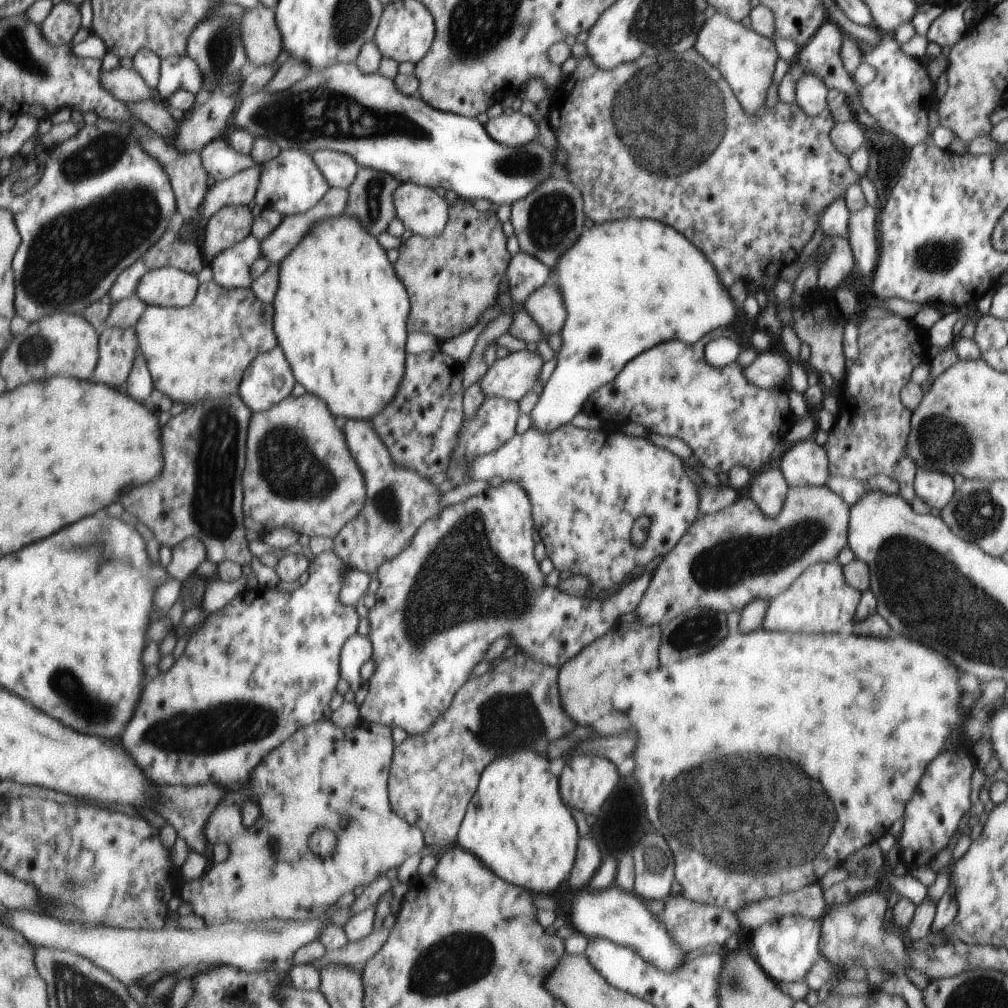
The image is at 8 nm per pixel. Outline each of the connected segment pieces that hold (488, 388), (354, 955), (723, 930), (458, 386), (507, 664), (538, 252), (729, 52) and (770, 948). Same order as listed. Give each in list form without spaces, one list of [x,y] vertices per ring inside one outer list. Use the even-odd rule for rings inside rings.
[[[528,349],[517,352],[501,351],[496,362],[487,368],[486,374],[481,378],[480,388],[486,397],[502,397],[519,402],[527,392],[538,394],[543,390],[544,386],[538,384],[540,368],[542,368],[542,360],[539,353],[532,354]]]
[[[383,927],[379,931],[373,931],[362,940],[351,942],[348,947],[342,948],[342,950],[326,950],[321,958],[314,958],[314,961],[309,964],[321,973],[323,969],[331,965],[351,965],[362,972],[366,962],[382,949],[389,936],[390,930]]]
[[[671,894],[666,899],[662,912],[656,916],[659,916],[659,920],[667,925],[668,932],[675,938],[676,944],[684,949],[684,952],[692,952],[692,950],[704,948],[708,944],[718,944],[718,946],[725,948],[726,940],[732,934],[742,930],[740,920],[734,911],[688,900],[681,894]]]
[[[441,350],[408,354],[406,365],[398,394],[374,418],[374,422],[371,420],[371,424],[400,468],[430,478],[446,472],[446,468],[450,467],[450,458],[454,460],[454,450],[458,450],[458,432],[463,430],[462,394],[466,394],[462,386],[464,368]]]
[[[520,652],[508,660],[498,660],[494,666],[496,668],[486,674],[468,680],[459,689],[451,707],[426,733],[408,736],[394,748],[389,776],[390,804],[404,821],[422,830],[425,845],[437,849],[438,855],[457,844],[459,827],[483,771],[497,759],[522,749],[546,756],[549,745],[556,738],[566,737],[566,732],[570,730],[570,720],[560,700],[559,668],[540,664],[540,661],[532,660],[532,656]]]
[[[551,177],[538,186],[539,188],[527,198],[512,205],[509,221],[520,244],[520,250],[538,257],[540,262],[548,266],[551,273],[558,258],[576,244],[586,228],[583,195],[570,179]]]
[[[716,13],[706,21],[699,33],[696,50],[723,74],[727,84],[734,90],[734,96],[748,114],[754,115],[765,106],[772,85],[774,66],[778,62],[772,39],[762,38],[754,29],[746,28],[740,21],[731,20],[723,13]]]
[[[800,915],[770,920],[752,933],[752,952],[764,972],[776,982],[800,982],[820,957],[820,921]]]

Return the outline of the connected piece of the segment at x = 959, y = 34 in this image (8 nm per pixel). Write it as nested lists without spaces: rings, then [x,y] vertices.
[[[964,3],[956,8],[945,8],[932,23],[928,33],[925,35],[928,41],[936,43],[940,47],[954,47],[967,35],[969,25],[964,20],[963,13],[966,12]]]

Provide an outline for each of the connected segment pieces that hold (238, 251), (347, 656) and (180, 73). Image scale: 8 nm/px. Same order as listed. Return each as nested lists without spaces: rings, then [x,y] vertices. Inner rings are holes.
[[[252,234],[241,244],[216,256],[212,266],[214,278],[229,289],[252,288],[255,282],[252,268],[262,256],[263,242]]]
[[[360,634],[352,636],[348,640],[348,644],[344,646],[344,652],[342,654],[342,674],[343,678],[349,682],[350,689],[355,694],[355,702],[358,704],[358,708],[362,705],[362,702],[368,695],[370,687],[369,681],[363,680],[360,675],[360,668],[365,662],[368,662],[372,658],[373,648],[371,640],[364,638]]]
[[[189,55],[171,57],[163,62],[163,76],[158,92],[162,100],[170,100],[181,91],[191,91],[196,95],[203,92],[206,77],[198,61]]]

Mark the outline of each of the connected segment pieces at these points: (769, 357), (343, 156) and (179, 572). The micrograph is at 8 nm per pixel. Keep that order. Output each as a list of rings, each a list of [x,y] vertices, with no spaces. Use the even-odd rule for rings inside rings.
[[[760,352],[758,358],[743,368],[746,378],[759,388],[775,388],[785,385],[785,378],[790,377],[790,360],[784,353]]]
[[[323,149],[314,156],[318,167],[332,187],[350,190],[362,171],[354,157],[341,151]]]
[[[190,537],[172,550],[173,559],[167,570],[174,579],[182,582],[188,580],[192,574],[209,559],[209,552],[204,540]]]

